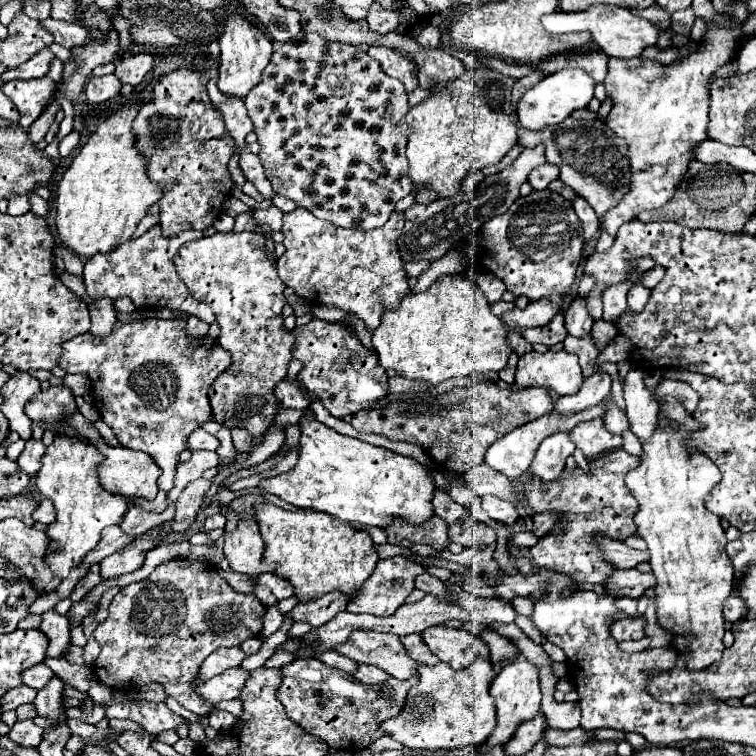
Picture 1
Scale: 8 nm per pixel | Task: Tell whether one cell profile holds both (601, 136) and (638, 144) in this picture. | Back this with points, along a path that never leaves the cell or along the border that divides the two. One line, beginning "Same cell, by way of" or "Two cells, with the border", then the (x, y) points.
Two cells, with the border (600, 218), (611, 207), (619, 204), (623, 195), (627, 193), (630, 182), (628, 145), (608, 128), (605, 121)

